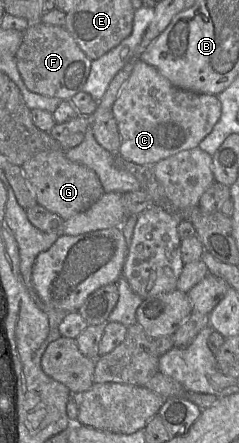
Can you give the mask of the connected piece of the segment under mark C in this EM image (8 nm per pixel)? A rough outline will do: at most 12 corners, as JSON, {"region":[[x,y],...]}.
{"region":[[137,60],[111,110],[118,154],[154,165],[198,147],[215,95]]}

